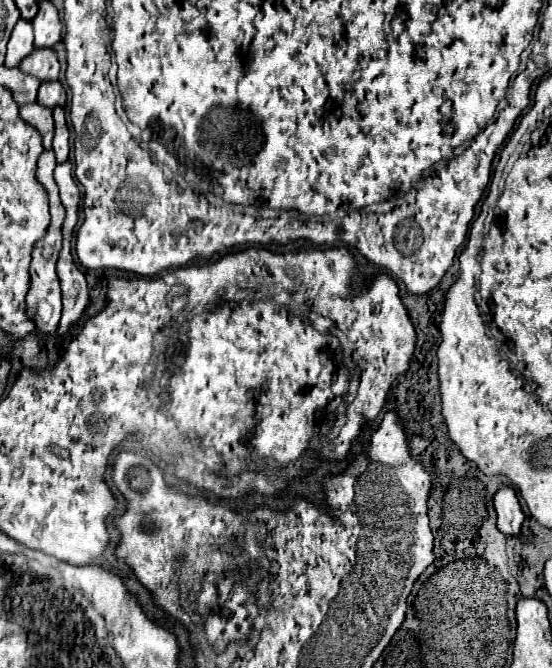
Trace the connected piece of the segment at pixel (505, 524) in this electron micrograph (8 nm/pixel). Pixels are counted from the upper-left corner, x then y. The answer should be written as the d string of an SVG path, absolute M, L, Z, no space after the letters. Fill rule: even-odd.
M501 487L499 493L495 493L493 501L495 501L495 511L497 511L499 531L507 537L519 537L525 515L515 497L515 491L511 487Z

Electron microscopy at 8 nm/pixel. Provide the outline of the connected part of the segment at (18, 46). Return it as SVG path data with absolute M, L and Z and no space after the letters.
M19 19L15 29L13 29L13 33L11 33L9 45L7 45L5 65L9 69L17 67L31 51L33 51L33 29L31 29L31 23Z

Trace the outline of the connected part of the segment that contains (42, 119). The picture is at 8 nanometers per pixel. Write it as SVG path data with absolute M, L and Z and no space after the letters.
M31 103L31 105L23 105L23 107L19 109L19 117L21 117L27 125L35 127L35 129L41 133L41 137L43 137L43 149L49 151L49 149L51 149L51 141L53 141L51 109L43 109L43 105Z

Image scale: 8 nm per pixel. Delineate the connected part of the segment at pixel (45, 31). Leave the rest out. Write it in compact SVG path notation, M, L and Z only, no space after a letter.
M51 1L39 3L39 13L33 19L33 29L35 29L35 47L45 49L53 47L61 39L61 21L57 15L57 9L53 7Z

